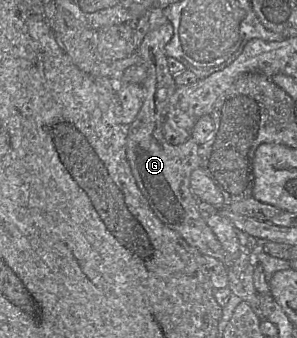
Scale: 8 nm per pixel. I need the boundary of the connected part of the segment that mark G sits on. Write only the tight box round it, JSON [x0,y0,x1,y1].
[126,22,224,261]

